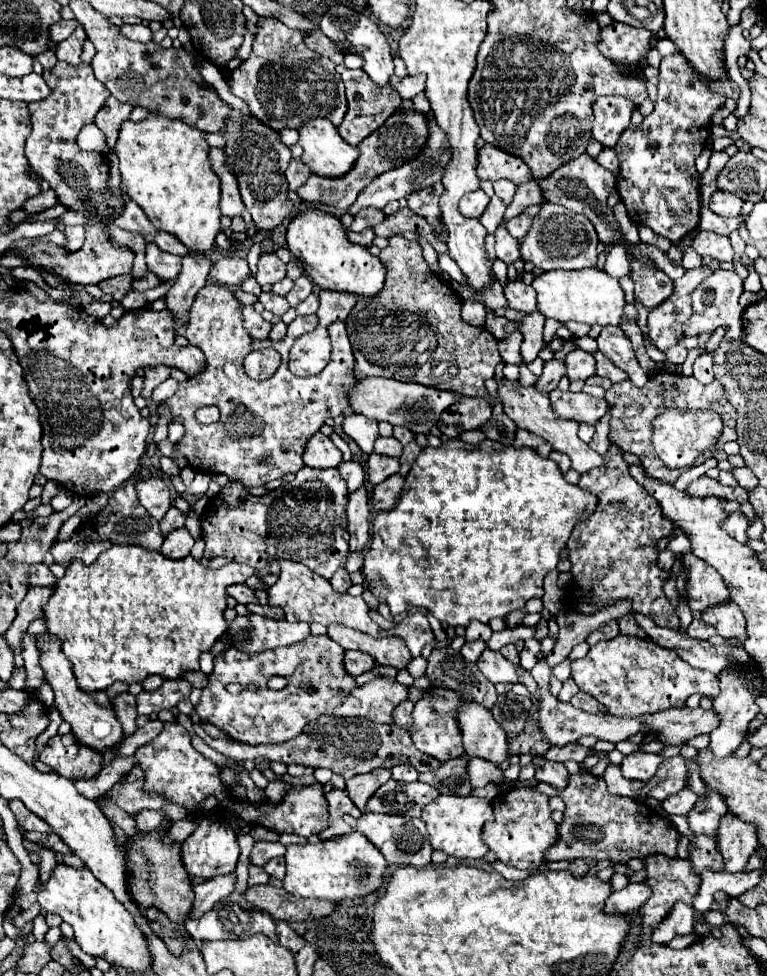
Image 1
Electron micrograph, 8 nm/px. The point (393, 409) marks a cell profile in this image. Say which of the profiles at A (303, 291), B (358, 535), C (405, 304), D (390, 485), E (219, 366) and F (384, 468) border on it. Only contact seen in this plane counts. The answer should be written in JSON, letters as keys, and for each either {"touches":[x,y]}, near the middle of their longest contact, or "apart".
{"A":"apart","B":"apart","C":{"touches":[413,382]},"D":"apart","E":{"touches":[349,392]},"F":"apart"}

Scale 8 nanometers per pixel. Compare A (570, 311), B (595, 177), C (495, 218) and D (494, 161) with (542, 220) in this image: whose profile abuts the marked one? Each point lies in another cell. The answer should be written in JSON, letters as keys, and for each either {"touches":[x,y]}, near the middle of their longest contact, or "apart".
{"A":{"touches":[569,269]},"B":{"touches":[576,214]},"C":"apart","D":"apart"}

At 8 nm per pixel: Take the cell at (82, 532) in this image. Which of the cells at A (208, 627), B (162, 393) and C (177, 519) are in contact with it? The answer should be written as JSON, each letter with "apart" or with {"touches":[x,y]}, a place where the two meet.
{"A":{"touches":[109,548]},"B":"apart","C":{"touches":[160,529]}}

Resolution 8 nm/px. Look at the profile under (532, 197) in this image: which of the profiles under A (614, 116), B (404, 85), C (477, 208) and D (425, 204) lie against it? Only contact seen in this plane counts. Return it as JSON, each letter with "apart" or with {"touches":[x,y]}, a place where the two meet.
{"A":"apart","B":"apart","C":"apart","D":"apart"}

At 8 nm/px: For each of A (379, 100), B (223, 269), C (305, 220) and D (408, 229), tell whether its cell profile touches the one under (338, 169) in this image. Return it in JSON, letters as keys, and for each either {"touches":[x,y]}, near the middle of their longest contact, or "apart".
{"A":{"touches":[343,138]},"B":"apart","C":"apart","D":"apart"}

